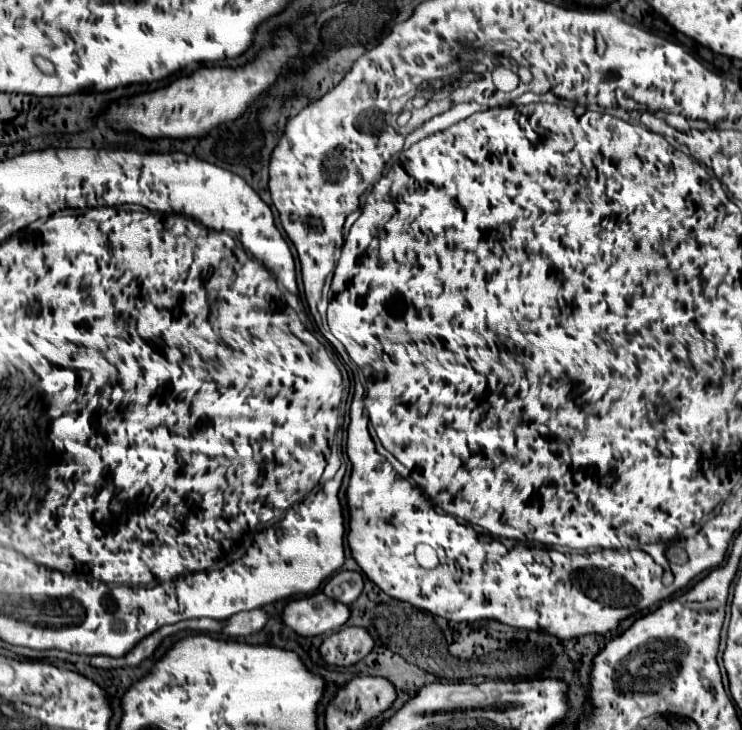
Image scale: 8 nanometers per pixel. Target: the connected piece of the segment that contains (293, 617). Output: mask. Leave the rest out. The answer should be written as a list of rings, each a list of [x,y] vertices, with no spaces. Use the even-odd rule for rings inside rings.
[[[322,591],[304,599],[294,599],[284,607],[282,621],[298,635],[314,637],[338,631],[350,617],[350,607],[328,599]]]

